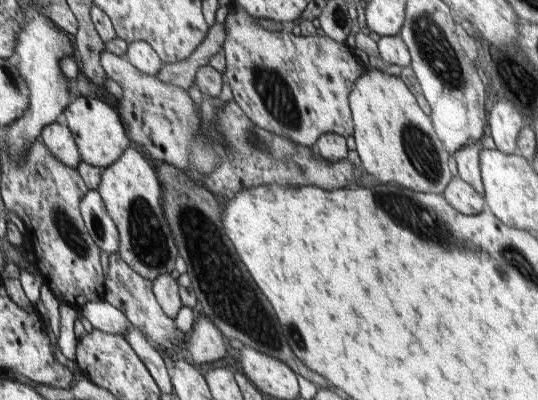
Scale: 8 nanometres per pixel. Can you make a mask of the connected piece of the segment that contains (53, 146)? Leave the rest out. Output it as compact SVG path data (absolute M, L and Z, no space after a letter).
M55 122L43 128L40 139L45 144L47 150L69 168L78 169L78 165L82 163L82 156L79 156L78 146L75 144L71 129L65 124Z

